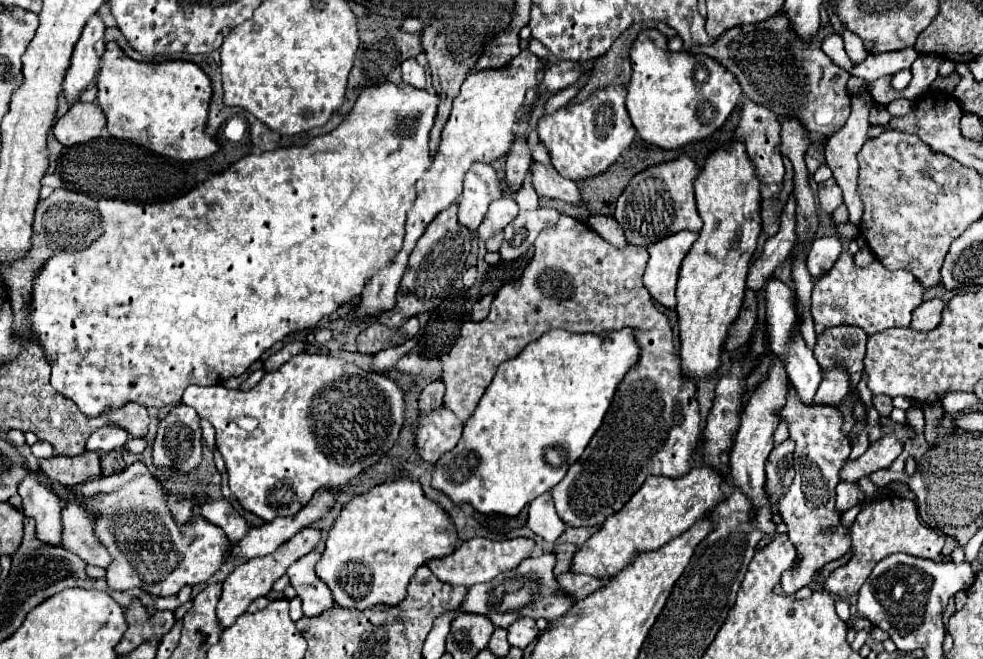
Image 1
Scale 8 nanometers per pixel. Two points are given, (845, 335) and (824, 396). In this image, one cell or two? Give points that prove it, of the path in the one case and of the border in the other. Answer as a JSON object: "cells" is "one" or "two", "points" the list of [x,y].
{"cells":"two","points":[[822,368],[833,368],[833,365],[836,364],[845,365],[846,372],[849,372],[850,375],[852,395]]}

